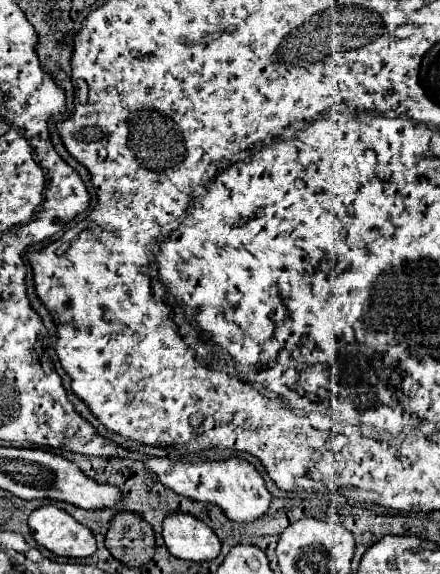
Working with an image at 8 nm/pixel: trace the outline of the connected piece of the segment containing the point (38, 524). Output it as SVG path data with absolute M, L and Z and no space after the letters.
M54 504L34 510L28 518L28 528L34 540L56 556L88 558L96 552L94 534Z

